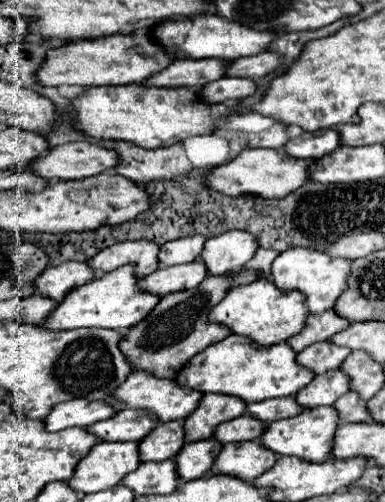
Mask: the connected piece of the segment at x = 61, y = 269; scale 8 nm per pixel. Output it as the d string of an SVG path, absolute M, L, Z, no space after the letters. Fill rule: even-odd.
M63 262L49 266L39 280L35 280L37 292L61 302L73 288L79 288L93 280L95 270L87 262Z

